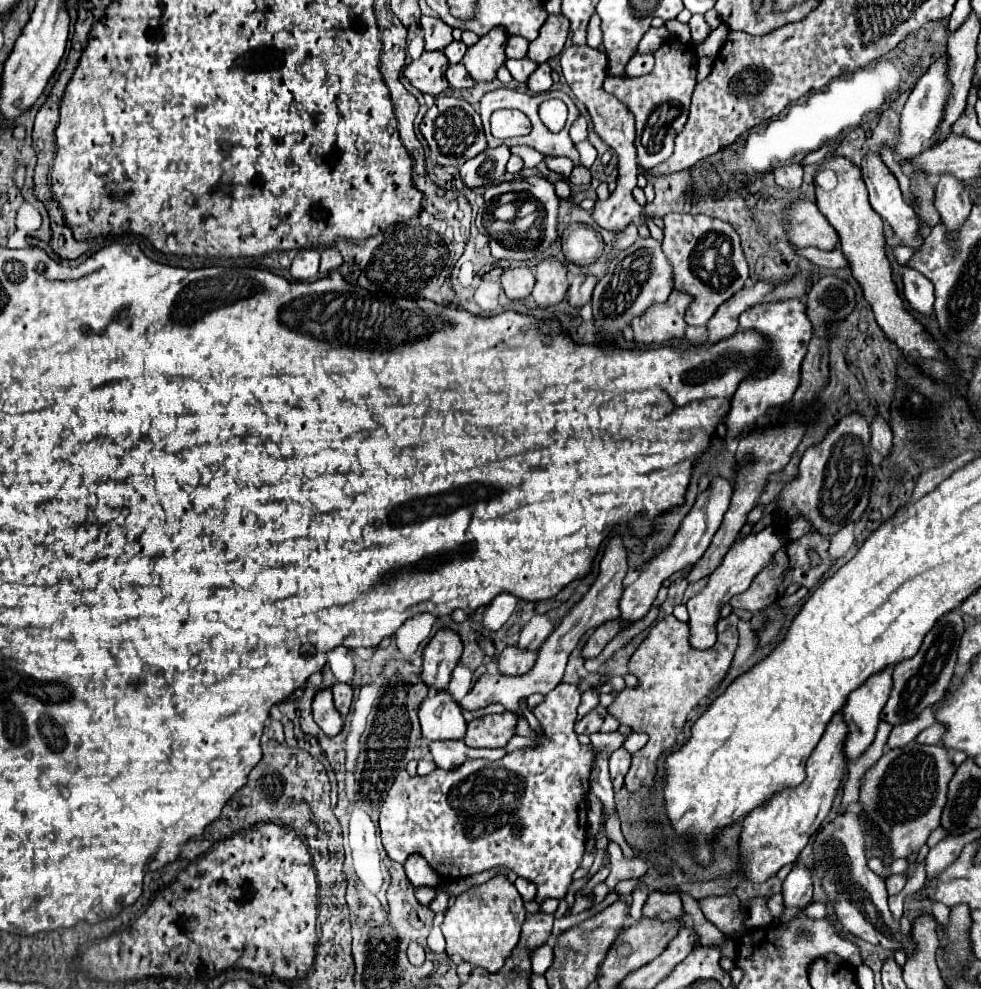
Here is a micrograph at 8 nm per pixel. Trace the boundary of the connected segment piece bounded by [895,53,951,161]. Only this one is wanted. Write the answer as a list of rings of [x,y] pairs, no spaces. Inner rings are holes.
[[[943,53],[939,59],[935,59],[931,63],[931,67],[927,69],[927,73],[915,83],[903,111],[901,111],[901,139],[897,143],[897,159],[905,161],[911,159],[913,155],[923,151],[923,143],[927,143],[939,129],[941,119],[945,117],[945,107],[949,105],[949,97],[951,97],[951,81],[947,77],[949,73],[949,53]]]

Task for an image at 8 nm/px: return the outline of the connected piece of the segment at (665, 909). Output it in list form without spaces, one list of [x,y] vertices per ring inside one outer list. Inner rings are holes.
[[[651,891],[645,907],[643,907],[643,915],[647,917],[659,917],[659,919],[671,919],[681,915],[683,905],[681,905],[681,897],[679,893],[663,893],[663,891]]]

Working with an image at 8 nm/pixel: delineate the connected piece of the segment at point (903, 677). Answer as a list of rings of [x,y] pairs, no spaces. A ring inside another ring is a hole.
[[[949,611],[925,635],[917,655],[913,659],[905,659],[905,663],[897,663],[897,667],[893,669],[893,689],[881,715],[885,721],[889,721],[891,725],[899,725],[915,719],[927,705],[937,703],[945,695],[953,677],[953,669],[957,665],[957,651],[963,631],[963,615],[959,611]]]

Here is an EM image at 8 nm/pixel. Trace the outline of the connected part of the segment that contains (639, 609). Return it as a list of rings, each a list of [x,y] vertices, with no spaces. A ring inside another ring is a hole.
[[[715,475],[715,477],[711,479],[709,487],[707,487],[703,493],[697,495],[695,505],[691,507],[691,511],[687,513],[687,517],[681,521],[681,527],[679,527],[679,531],[675,533],[671,545],[669,545],[655,561],[651,561],[645,571],[641,571],[641,575],[639,575],[639,579],[637,579],[635,583],[631,583],[629,587],[625,587],[623,597],[621,597],[621,601],[619,601],[621,633],[623,633],[627,627],[631,627],[635,621],[643,619],[643,617],[649,613],[649,609],[651,609],[651,605],[653,605],[653,601],[655,601],[655,597],[657,597],[657,591],[659,591],[661,583],[663,583],[667,577],[671,577],[673,573],[681,571],[681,569],[687,567],[687,565],[695,565],[695,563],[701,559],[701,555],[705,553],[705,549],[707,549],[709,543],[711,543],[711,537],[713,537],[715,531],[719,529],[725,511],[729,509],[731,493],[733,493],[731,483],[729,483],[725,477]]]

